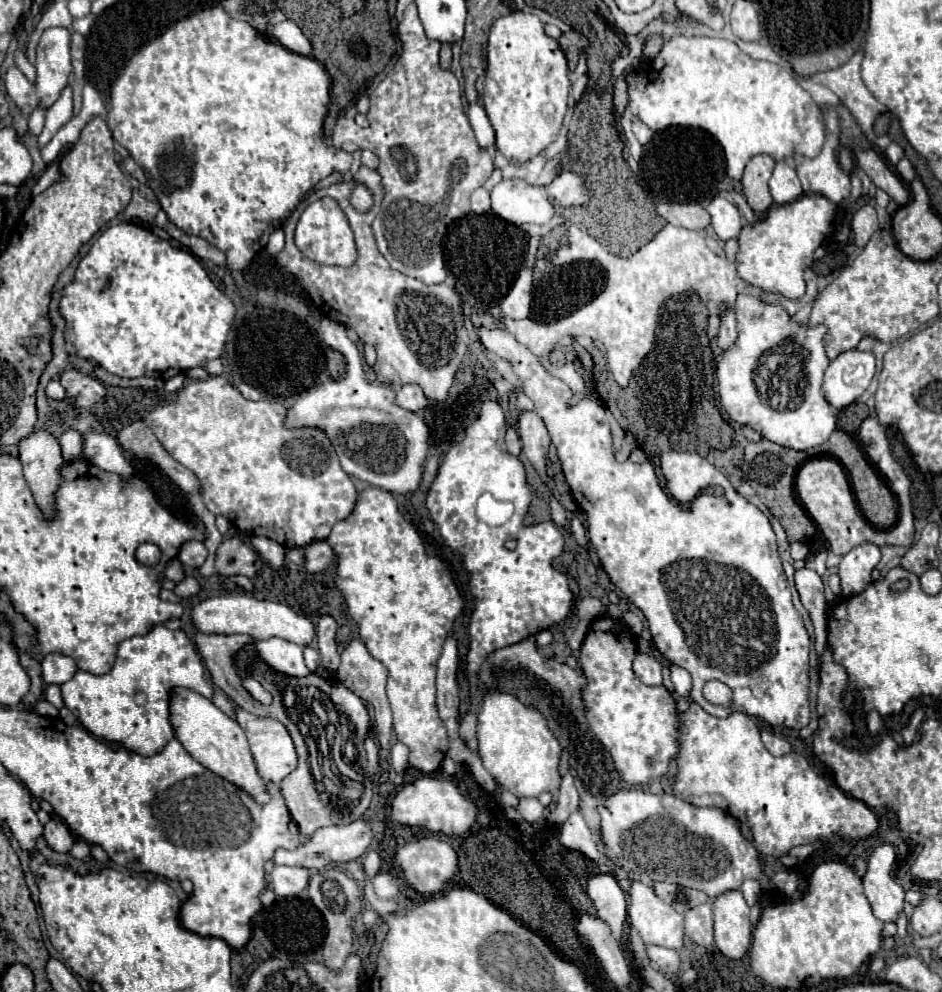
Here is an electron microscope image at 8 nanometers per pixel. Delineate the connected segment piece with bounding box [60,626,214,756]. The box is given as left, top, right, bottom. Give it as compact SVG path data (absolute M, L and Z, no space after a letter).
M154 626L146 636L122 640L114 668L104 676L78 670L72 680L60 686L64 706L80 720L80 724L96 738L122 742L128 750L152 756L168 740L174 738L168 720L170 690L182 686L212 698L212 684L206 680L198 652L182 630Z

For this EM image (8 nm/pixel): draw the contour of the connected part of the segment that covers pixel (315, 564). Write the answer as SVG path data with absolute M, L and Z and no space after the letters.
M314 540L304 546L304 568L308 572L324 572L334 560L334 552L326 540Z

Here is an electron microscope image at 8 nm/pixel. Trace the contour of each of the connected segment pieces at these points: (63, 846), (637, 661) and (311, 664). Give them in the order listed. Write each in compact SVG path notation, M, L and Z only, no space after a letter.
M50 818L50 822L44 826L44 840L46 844L56 852L68 852L74 844L74 836L68 830L68 826L60 818Z
M638 654L634 658L634 674L646 686L660 686L662 684L662 666L650 654Z
M306 646L304 648L304 660L306 660L306 666L314 672L320 668L320 656L318 656L318 650L314 646Z

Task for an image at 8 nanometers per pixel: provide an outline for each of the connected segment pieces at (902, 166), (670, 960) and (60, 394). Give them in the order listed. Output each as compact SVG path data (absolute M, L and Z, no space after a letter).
M902 158L898 164L896 164L896 170L900 172L900 176L906 180L906 182L912 182L916 178L916 170L912 166L912 162L908 158Z
M648 946L648 956L650 960L654 960L662 972L666 974L676 974L680 968L680 954L676 950L670 948L662 948L662 946Z
M52 380L52 382L48 384L46 394L48 394L50 400L56 400L56 402L64 402L64 400L68 400L68 394L66 394L66 390L62 388L62 384L60 384L58 380Z

